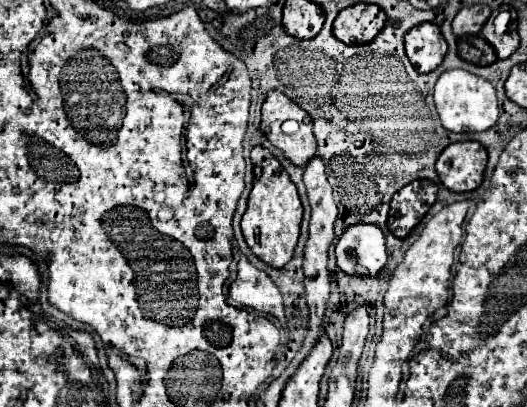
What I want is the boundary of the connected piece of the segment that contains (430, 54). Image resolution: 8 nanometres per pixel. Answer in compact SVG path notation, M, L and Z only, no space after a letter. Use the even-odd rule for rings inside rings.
M420 23L406 33L406 55L420 73L434 71L442 63L446 51L448 45L440 27L434 23Z

